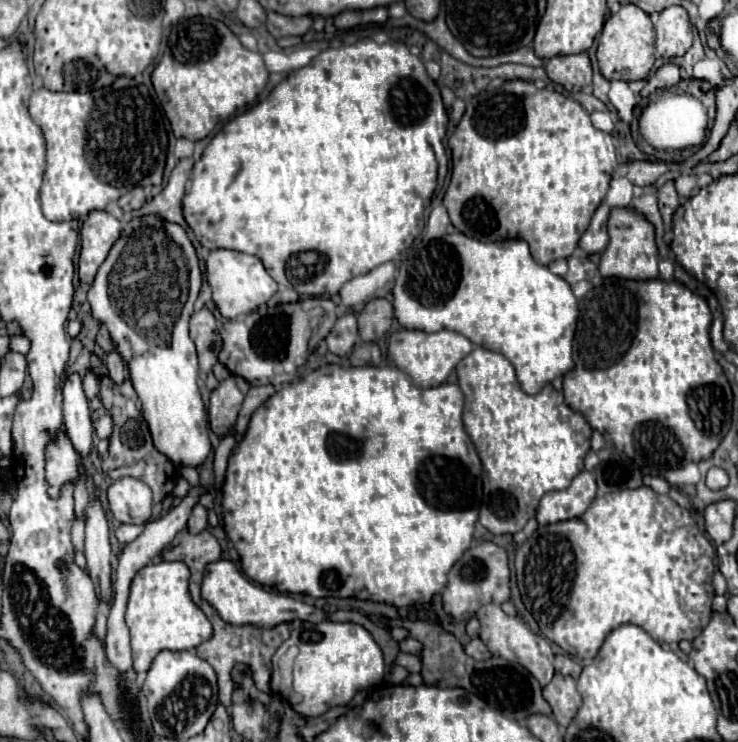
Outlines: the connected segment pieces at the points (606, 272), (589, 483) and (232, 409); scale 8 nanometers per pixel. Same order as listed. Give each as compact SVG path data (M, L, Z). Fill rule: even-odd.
M612 208L608 220L610 242L600 256L600 274L602 276L622 276L628 280L650 280L658 278L658 248L654 226L648 218L634 208Z
M582 470L566 490L548 492L542 496L536 510L536 520L540 526L572 520L586 512L590 502L596 498L596 480L588 470Z
M232 376L220 382L216 390L212 390L210 406L208 406L208 422L210 422L210 430L216 436L224 436L234 426L242 400L244 396L238 390Z

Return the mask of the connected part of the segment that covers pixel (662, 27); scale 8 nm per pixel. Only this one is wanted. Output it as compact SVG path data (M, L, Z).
M668 6L666 10L662 10L654 28L656 31L655 49L664 58L682 56L692 46L690 20L682 6Z

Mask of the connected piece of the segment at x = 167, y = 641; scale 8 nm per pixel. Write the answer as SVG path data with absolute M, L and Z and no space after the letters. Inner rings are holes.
M158 562L144 566L130 584L126 624L132 638L134 670L146 672L160 650L190 650L210 638L210 622L188 594L188 568L182 562Z

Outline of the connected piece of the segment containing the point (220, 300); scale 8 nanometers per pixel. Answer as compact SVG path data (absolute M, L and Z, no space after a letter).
M226 248L212 250L206 260L206 278L212 288L212 300L224 318L236 318L240 314L248 314L260 304L266 304L270 296L276 292L276 282L268 276L260 258L236 250Z

